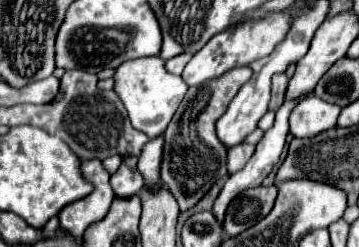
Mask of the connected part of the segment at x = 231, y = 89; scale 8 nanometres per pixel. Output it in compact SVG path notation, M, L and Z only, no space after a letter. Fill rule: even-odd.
M234 68L222 78L214 78L210 82L204 82L202 86L188 88L184 100L180 102L170 126L164 132L164 154L162 154L162 166L160 166L160 178L166 184L168 190L176 196L180 210L190 210L194 204L210 190L210 186L226 176L226 148L222 148L222 142L216 138L214 124L216 120L226 112L230 100L236 96L242 84L246 84L252 78L252 68Z

